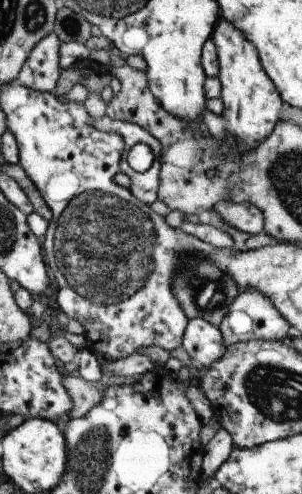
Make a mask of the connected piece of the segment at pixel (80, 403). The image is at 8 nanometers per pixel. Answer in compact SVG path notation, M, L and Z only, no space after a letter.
M63 375L62 384L72 399L72 408L67 419L85 416L87 411L102 399L105 389L100 381L86 382L79 376Z

